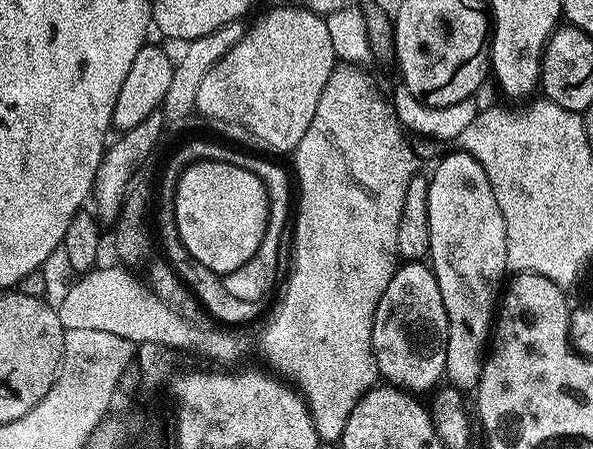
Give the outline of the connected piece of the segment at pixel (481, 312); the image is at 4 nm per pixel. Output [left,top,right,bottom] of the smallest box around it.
[427,149,507,393]

